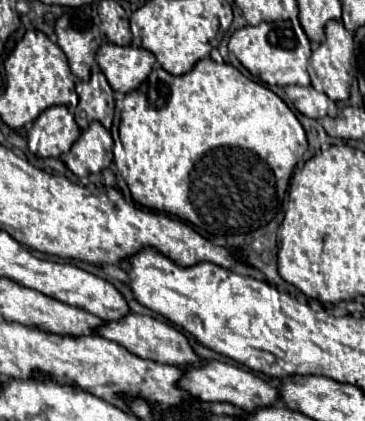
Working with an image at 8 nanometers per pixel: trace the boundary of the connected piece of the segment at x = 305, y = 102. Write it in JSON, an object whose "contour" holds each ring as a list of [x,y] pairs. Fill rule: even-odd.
{"contour":[[[287,86],[285,88],[289,100],[293,102],[293,106],[305,114],[305,116],[313,119],[321,119],[325,116],[337,116],[336,104],[327,98],[323,92],[317,92],[313,86]]]}

